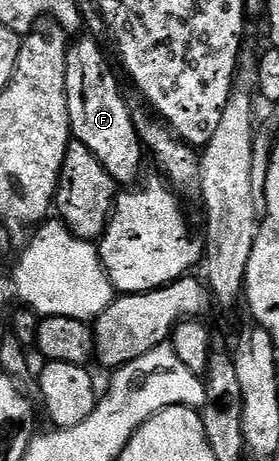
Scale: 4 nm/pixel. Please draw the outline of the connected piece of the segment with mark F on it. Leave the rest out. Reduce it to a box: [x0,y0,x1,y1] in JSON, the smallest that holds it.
[66,34,142,186]

